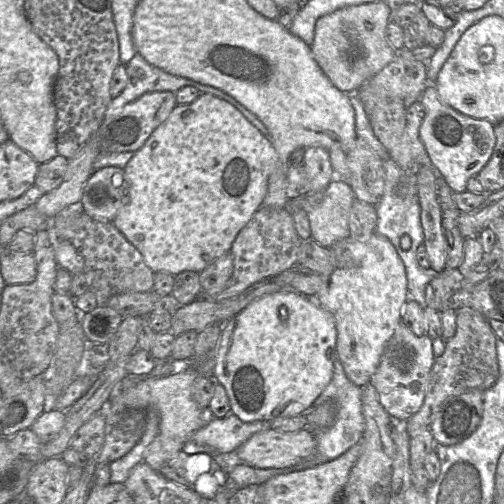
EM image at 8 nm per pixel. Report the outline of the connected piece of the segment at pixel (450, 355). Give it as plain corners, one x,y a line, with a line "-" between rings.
469,307
460,308
456,313
456,332
451,339
445,341
443,354
434,359
424,402
419,411
407,420
407,432
410,438
417,436
421,429
431,425
436,412
447,398
472,389
484,392
498,379
497,337
488,320
480,312

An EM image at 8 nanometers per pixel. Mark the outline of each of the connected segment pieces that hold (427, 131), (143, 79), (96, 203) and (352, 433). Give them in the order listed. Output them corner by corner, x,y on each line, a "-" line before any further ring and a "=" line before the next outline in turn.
434,85
423,91
418,101
424,111
420,138
431,163
438,169
453,193
467,191
467,182
477,176
492,156
496,137
494,126
485,120
463,115
445,104
=
136,53
136,55
126,64
126,73
127,73
127,85
121,94
111,100
109,103
106,112
105,118
109,118
118,114
122,108
135,100
137,100
140,96
145,93
155,92
155,91
170,91
176,93
182,87
191,86
198,89
201,94
202,93
210,93
216,97
226,100
230,104
234,105
243,116
254,125
266,138
270,140
270,134
268,129
264,126
264,124
255,116
252,112
246,109
242,104
240,104
233,97
225,93
224,91
217,89
215,87
204,85
198,83
194,80
183,78
175,75
171,75
151,64
149,64
140,54
=
103,167
93,172
84,186
84,211
96,220
113,222
127,195
127,187
124,169
120,167
=
337,349
333,377
312,407
317,407
330,400
333,400
338,407
336,420
330,428
313,430
311,432
316,436
317,441
314,455
309,458
309,460
303,460
296,466
284,470
300,471
334,460
346,453
363,437
365,431
365,420
362,412
362,388
353,384
346,376
343,365
337,356

